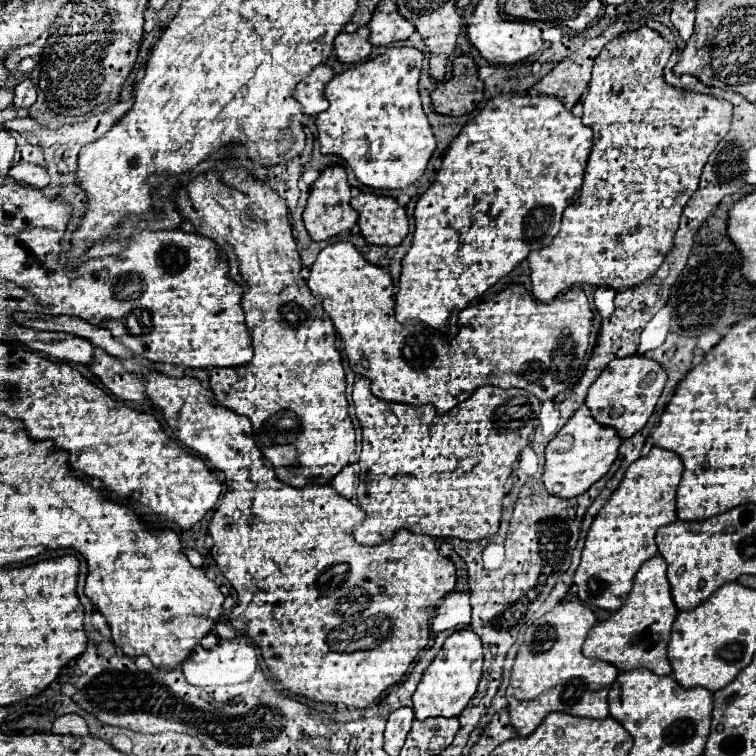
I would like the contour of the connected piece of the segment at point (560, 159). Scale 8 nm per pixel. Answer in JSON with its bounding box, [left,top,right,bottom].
[395,93,593,335]

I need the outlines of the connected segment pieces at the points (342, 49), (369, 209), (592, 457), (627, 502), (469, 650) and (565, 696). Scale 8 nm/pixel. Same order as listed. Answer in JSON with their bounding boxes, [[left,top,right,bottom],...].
[[335,27,371,63],[351,193,409,245],[541,405,621,499],[573,447,681,611],[413,629,483,721],[507,603,619,735]]

